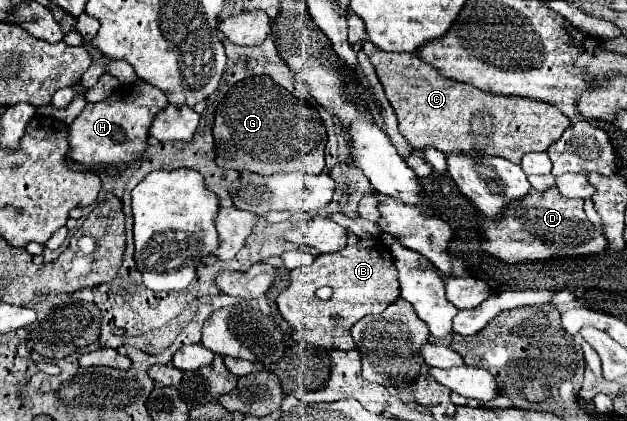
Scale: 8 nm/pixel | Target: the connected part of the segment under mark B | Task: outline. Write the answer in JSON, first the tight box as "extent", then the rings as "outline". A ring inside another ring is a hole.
{"extent":[275,233,399,351],"outline":[[[349,233],[347,245],[341,251],[321,253],[319,257],[315,257],[315,261],[311,265],[289,271],[289,285],[277,295],[275,301],[277,301],[277,307],[283,315],[283,319],[289,321],[293,329],[293,340],[305,341],[305,343],[311,343],[315,347],[325,347],[325,349],[343,349],[343,351],[353,349],[355,343],[351,339],[349,329],[365,315],[381,313],[399,299],[399,281],[395,279],[395,267],[391,267],[391,259],[383,259],[381,253],[383,253],[383,247],[381,247],[379,237],[361,239],[355,233]],[[321,285],[333,287],[333,297],[329,301],[321,301],[315,297],[315,289],[319,289]]]}

